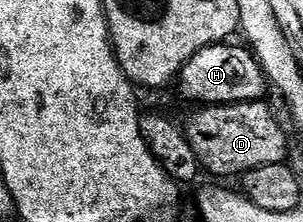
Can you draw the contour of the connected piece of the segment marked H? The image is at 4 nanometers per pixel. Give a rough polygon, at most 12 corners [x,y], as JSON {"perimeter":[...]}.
{"perimeter":[[209,44],[176,88],[198,106],[247,104],[268,92],[249,47]]}

